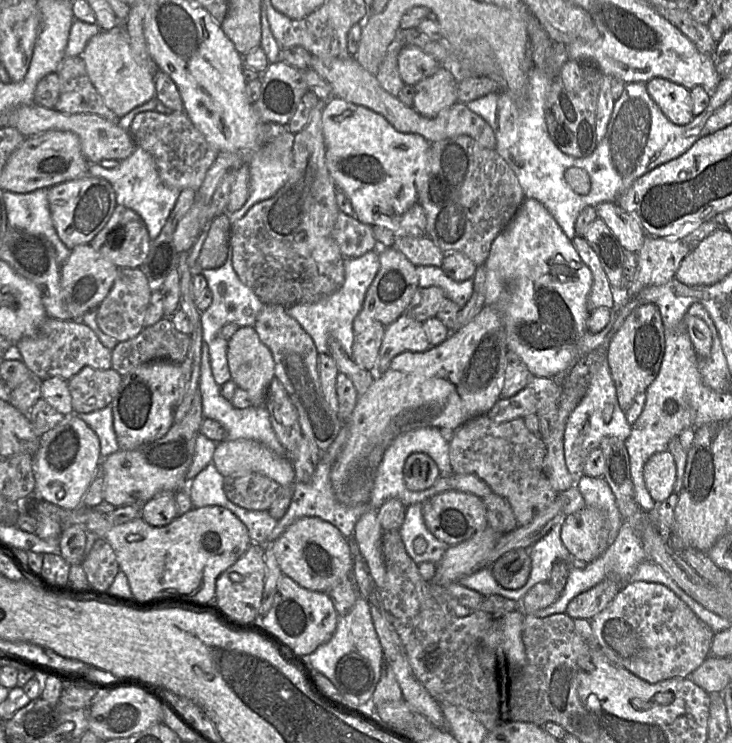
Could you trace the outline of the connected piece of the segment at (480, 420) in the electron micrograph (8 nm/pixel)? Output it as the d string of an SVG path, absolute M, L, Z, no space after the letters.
M482 414L457 428L449 442L449 460L453 472L474 475L484 481L493 493L505 498L519 526L530 523L559 496L543 469L545 456L543 439L525 426L523 418L496 423Z

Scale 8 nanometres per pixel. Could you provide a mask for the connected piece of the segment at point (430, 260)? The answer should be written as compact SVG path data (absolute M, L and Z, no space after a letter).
M405 236L396 240L394 248L415 266L441 267L445 253L427 237Z

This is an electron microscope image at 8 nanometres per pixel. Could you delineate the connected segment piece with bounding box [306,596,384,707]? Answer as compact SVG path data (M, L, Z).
M358 596L351 611L338 618L331 639L306 658L314 672L323 674L338 689L344 703L370 707L372 695L380 680L384 656L373 626L368 601Z

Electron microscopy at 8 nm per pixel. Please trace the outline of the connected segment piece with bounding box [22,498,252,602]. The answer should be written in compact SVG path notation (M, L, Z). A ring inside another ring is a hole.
M30 498L22 505L26 505L32 514L50 516L63 526L82 525L87 531L107 540L115 552L120 570L128 579L134 596L131 598L139 602L175 597L214 600L217 577L234 564L252 543L244 523L229 509L217 505L192 508L162 527L149 525L141 516L113 525L107 520L108 513L85 505L68 510L36 498Z

